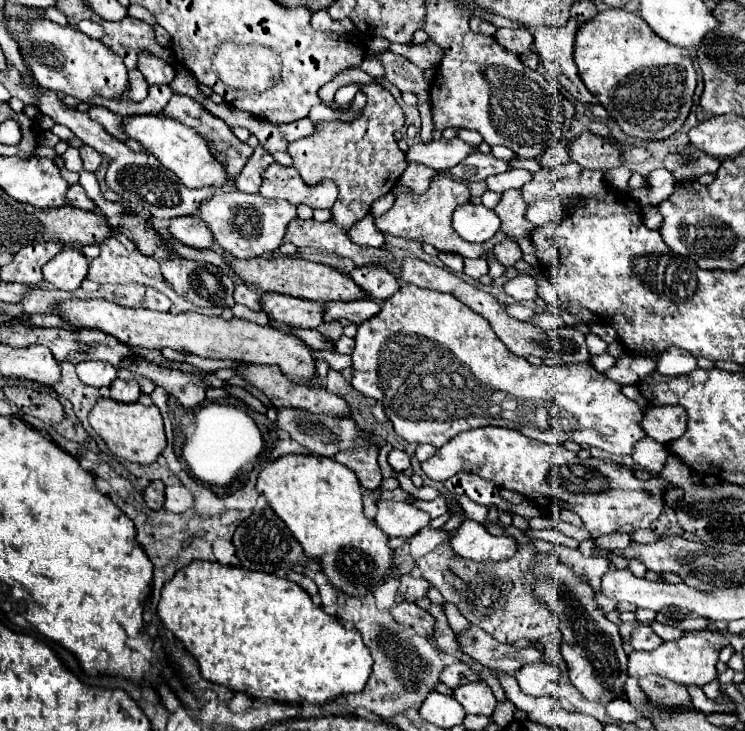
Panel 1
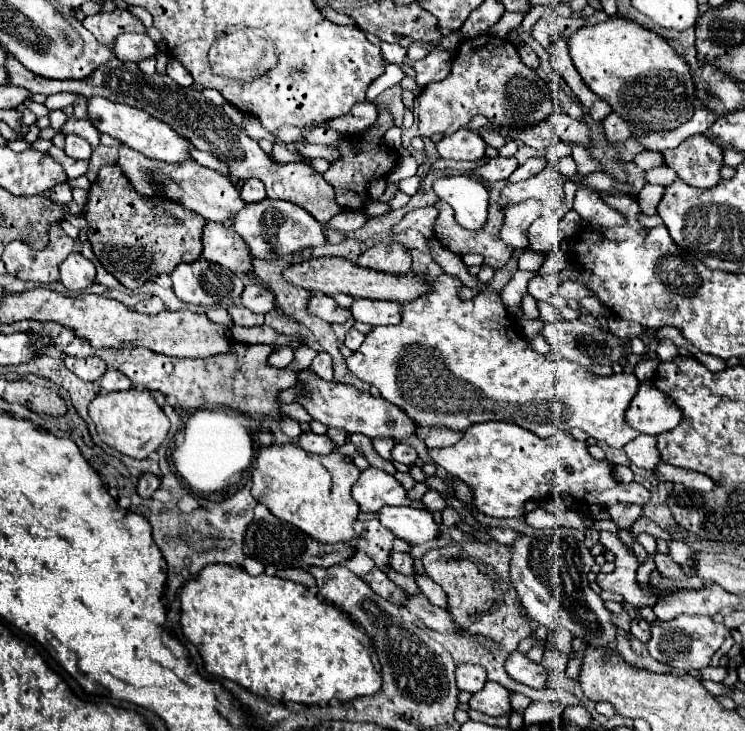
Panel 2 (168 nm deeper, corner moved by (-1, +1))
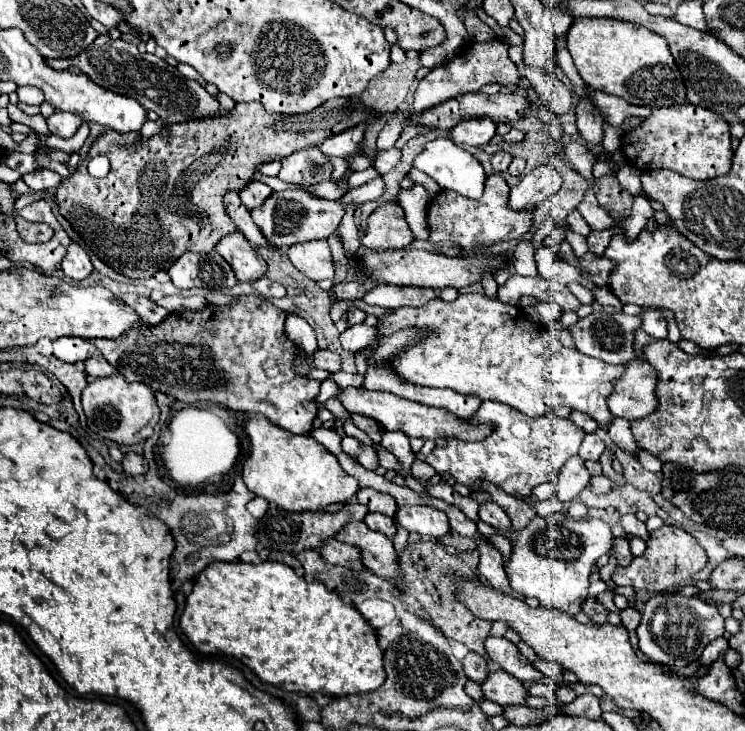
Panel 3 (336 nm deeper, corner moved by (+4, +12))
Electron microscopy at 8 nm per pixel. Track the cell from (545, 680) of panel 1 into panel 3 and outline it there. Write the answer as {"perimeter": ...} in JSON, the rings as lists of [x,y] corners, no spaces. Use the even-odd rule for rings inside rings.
{"perimeter":[[[488,636],[484,642],[484,648],[486,648],[492,662],[496,662],[502,670],[516,676],[518,680],[524,680],[524,682],[540,682],[542,680],[542,672],[538,668],[534,668],[518,652],[518,648],[512,642],[508,642],[506,638]]]}

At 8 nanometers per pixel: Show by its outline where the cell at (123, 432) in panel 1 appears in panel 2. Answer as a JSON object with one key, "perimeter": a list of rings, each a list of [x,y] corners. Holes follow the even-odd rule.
{"perimeter":[[[147,389],[99,393],[89,405],[89,415],[95,421],[101,441],[133,459],[147,459],[161,447],[169,433],[169,419]]]}

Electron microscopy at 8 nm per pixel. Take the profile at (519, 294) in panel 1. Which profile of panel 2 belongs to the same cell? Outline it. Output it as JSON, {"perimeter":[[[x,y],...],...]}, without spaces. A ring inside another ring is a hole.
{"perimeter":[[[533,277],[527,285],[527,293],[533,297],[533,299],[541,299],[541,301],[549,301],[553,293],[557,293],[557,287],[561,283],[563,277]]]}

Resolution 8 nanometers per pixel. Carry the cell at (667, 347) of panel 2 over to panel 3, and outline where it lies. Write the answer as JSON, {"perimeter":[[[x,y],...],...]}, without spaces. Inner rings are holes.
{"perimeter":[[[642,308],[638,314],[642,318],[642,330],[652,338],[652,340],[664,340],[668,338],[668,328],[666,328],[666,318],[658,308]]]}

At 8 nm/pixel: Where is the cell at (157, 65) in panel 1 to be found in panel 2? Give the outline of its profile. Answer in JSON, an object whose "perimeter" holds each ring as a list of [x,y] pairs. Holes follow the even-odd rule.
{"perimeter":[[[125,33],[115,39],[115,55],[123,63],[133,61],[141,63],[143,59],[155,59],[157,57],[157,47],[149,39],[149,35],[139,35],[139,33]]]}

